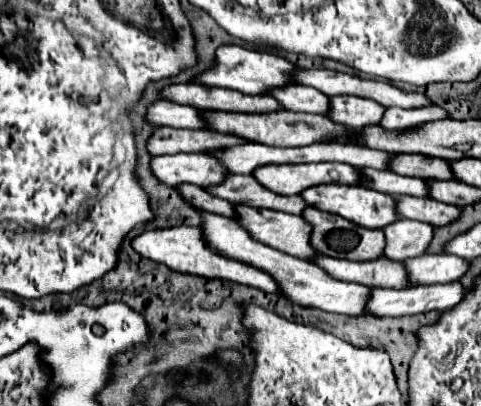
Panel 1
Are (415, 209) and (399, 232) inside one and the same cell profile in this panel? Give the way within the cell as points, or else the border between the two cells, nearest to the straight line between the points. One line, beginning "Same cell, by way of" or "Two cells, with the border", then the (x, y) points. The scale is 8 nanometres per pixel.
Two cells, with the border (400, 217), (408, 218), (411, 220), (418, 220), (419, 222), (426, 222), (434, 227)

